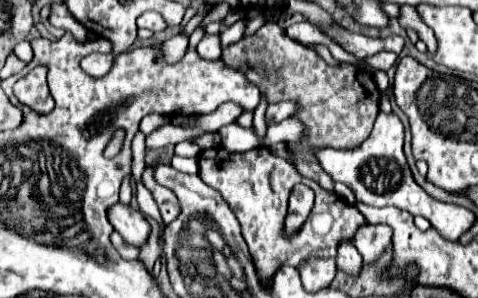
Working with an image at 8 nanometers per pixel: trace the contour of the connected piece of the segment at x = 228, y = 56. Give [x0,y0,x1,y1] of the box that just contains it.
[221,21,381,191]

